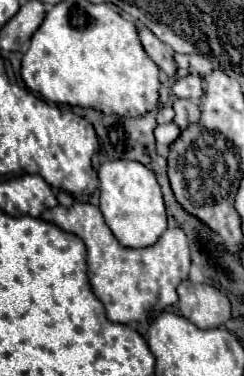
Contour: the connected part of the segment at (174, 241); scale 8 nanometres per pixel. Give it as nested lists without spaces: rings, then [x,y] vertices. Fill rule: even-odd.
[[[73,202],[69,208],[55,206],[41,214],[43,220],[57,224],[61,230],[77,234],[87,246],[87,266],[89,282],[95,296],[105,304],[107,318],[111,322],[139,322],[141,308],[153,316],[177,302],[177,284],[189,276],[189,244],[181,228],[171,228],[161,234],[161,238],[147,248],[125,248],[117,242],[113,232],[103,220],[103,214],[93,204]]]

